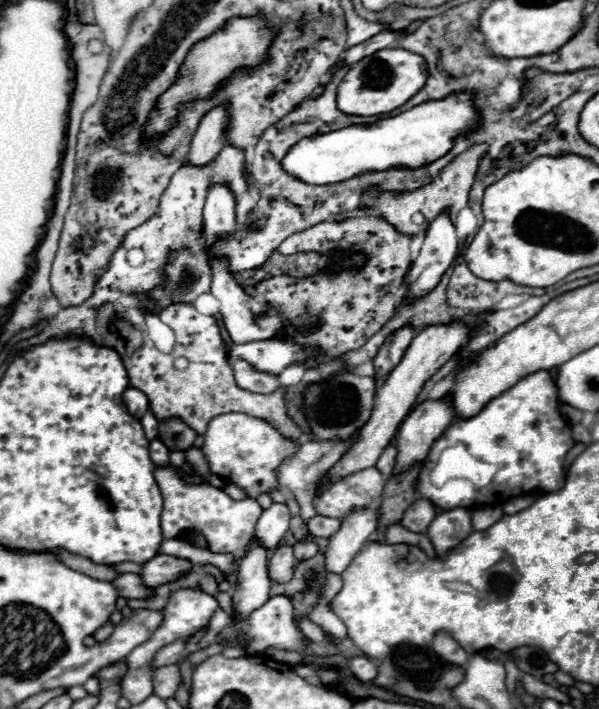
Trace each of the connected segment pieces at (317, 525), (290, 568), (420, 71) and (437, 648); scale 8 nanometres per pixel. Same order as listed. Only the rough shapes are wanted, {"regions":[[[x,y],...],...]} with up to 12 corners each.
{"regions":[[[328,516],[308,520],[308,530],[316,538],[330,538],[340,528],[340,520]],[[278,546],[268,562],[274,582],[288,582],[294,572],[292,546]],[[384,48],[350,66],[338,110],[386,114],[426,84],[426,62]],[[436,634],[432,648],[444,662],[464,666],[468,654],[452,636]]]}

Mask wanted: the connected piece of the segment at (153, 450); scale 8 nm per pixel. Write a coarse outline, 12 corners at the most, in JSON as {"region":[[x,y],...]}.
{"region":[[158,438],[150,442],[150,458],[156,466],[170,462],[168,450]]}

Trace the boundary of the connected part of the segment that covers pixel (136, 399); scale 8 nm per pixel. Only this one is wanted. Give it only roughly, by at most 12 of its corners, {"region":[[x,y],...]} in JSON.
{"region":[[138,388],[124,392],[124,402],[134,418],[148,410],[148,398]]}

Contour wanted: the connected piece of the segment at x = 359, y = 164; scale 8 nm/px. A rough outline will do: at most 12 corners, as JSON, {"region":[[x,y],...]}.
{"region":[[468,92],[300,138],[282,168],[336,184],[420,168],[478,126]]}

